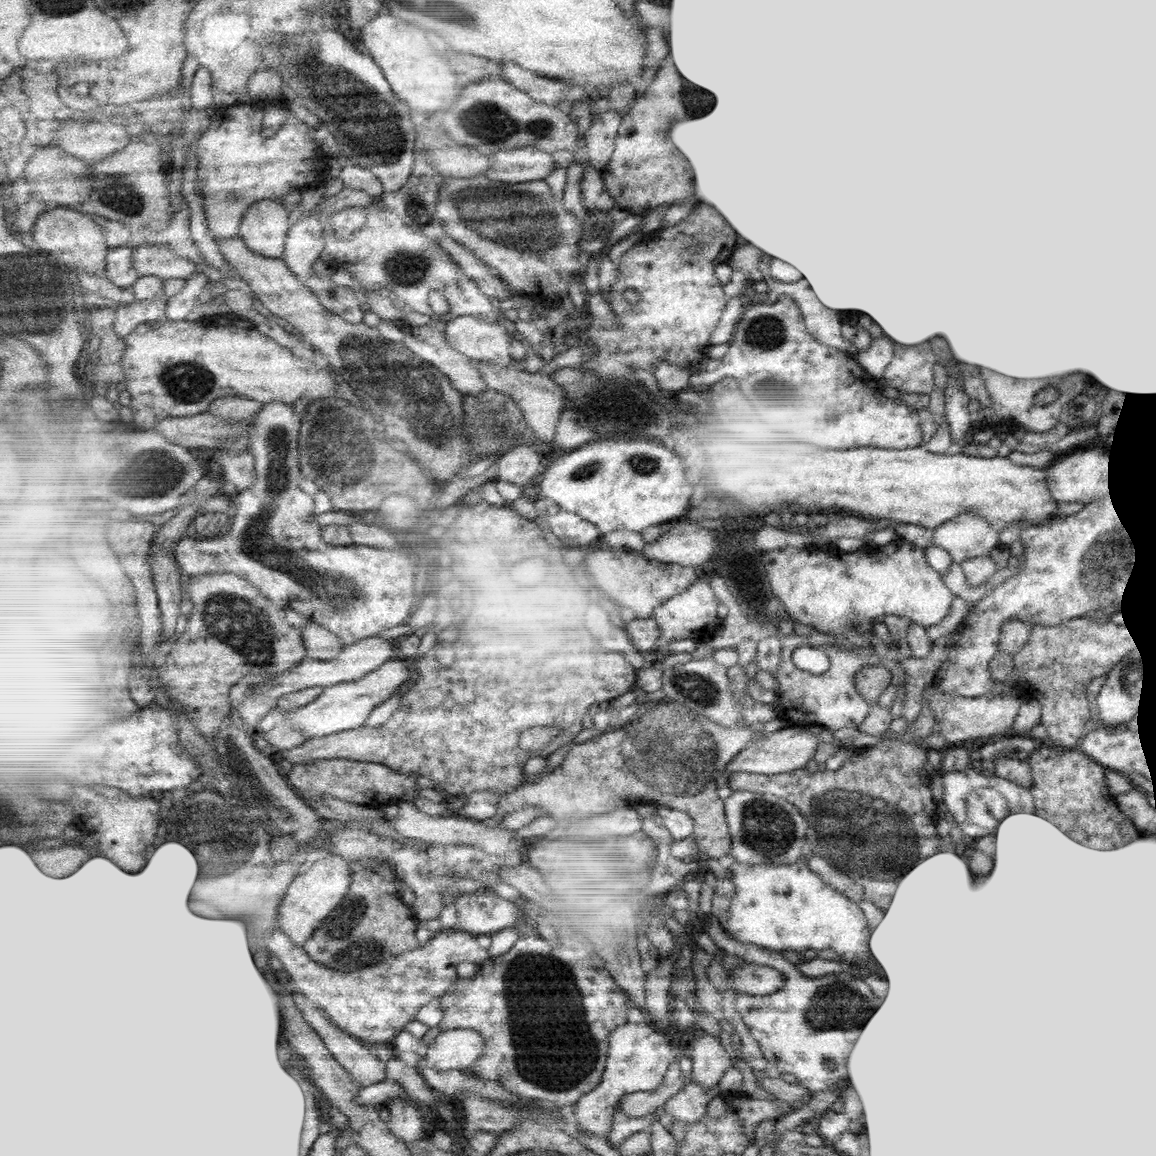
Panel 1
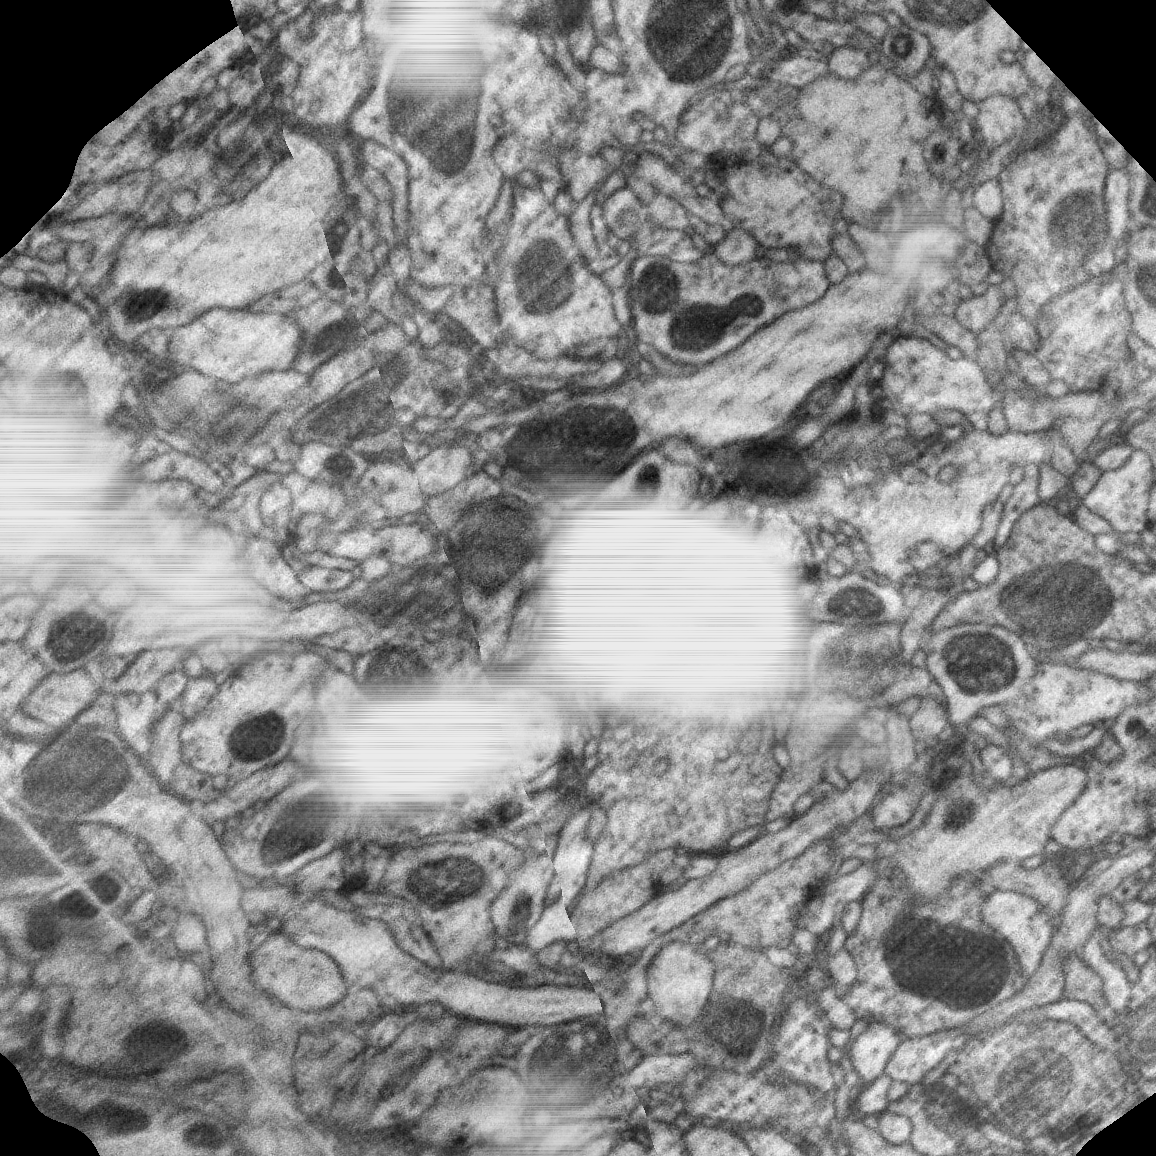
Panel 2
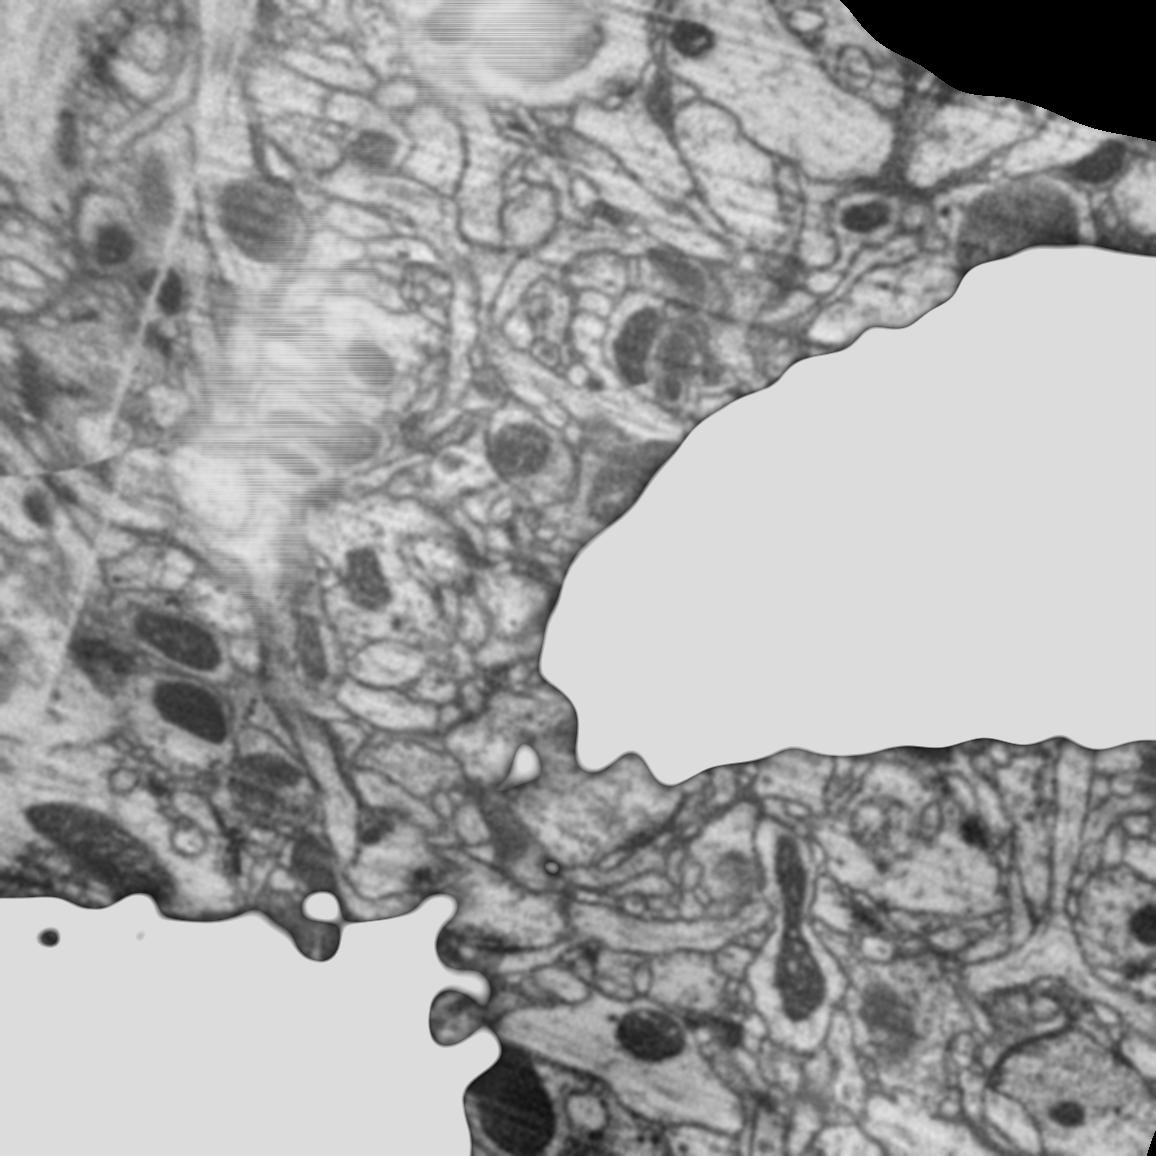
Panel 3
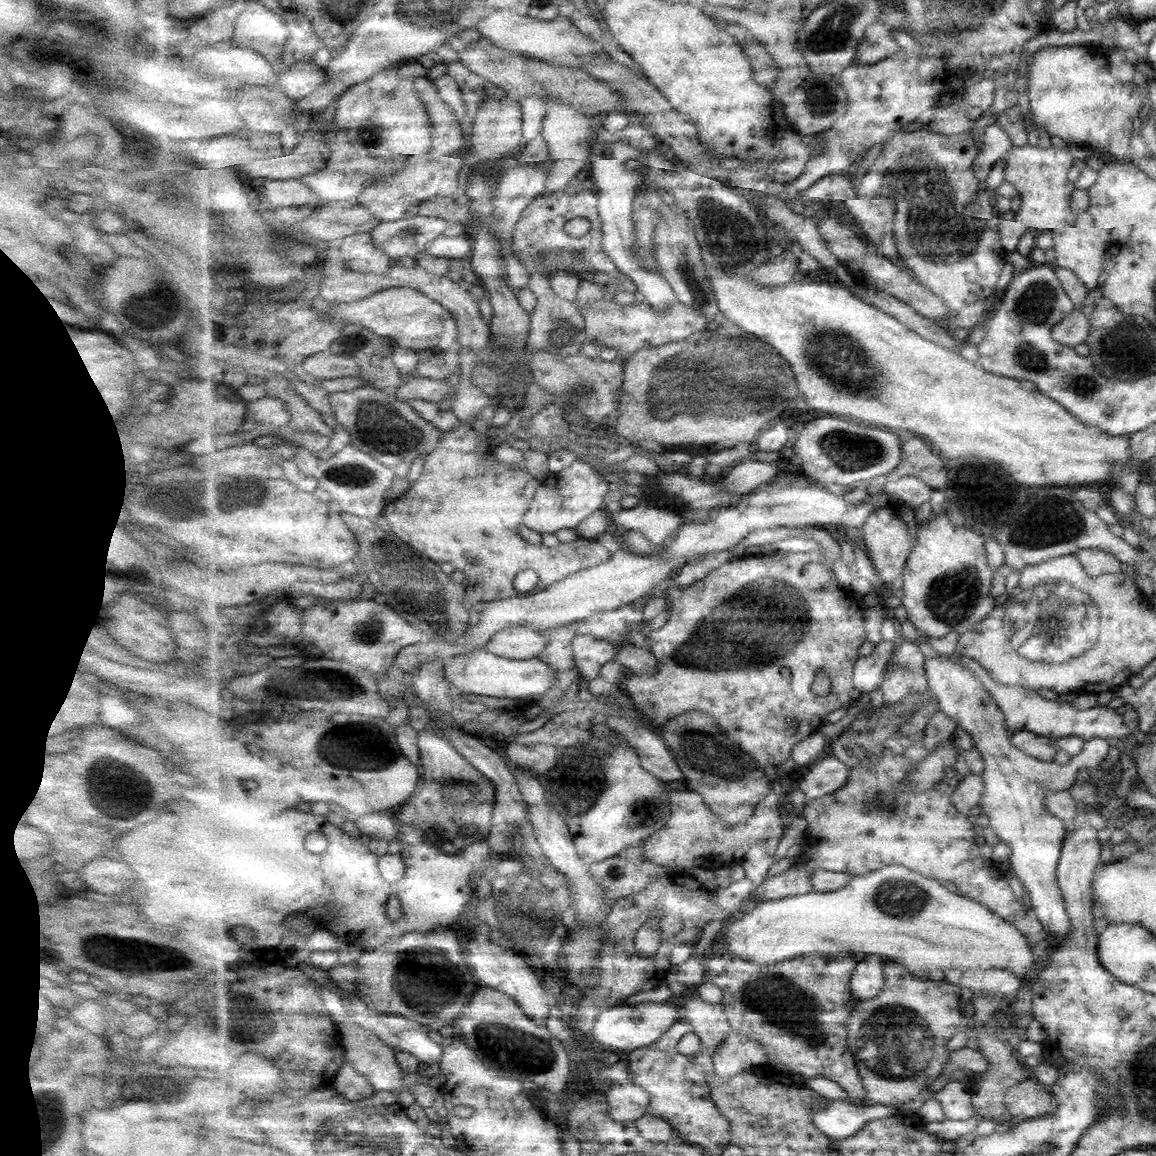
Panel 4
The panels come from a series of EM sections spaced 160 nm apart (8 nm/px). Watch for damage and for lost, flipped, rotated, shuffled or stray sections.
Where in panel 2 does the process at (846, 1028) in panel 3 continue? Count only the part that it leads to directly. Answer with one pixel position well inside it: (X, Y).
(1140, 666)

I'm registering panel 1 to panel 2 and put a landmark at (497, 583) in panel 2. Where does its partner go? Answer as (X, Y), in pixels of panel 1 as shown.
(456, 455)

